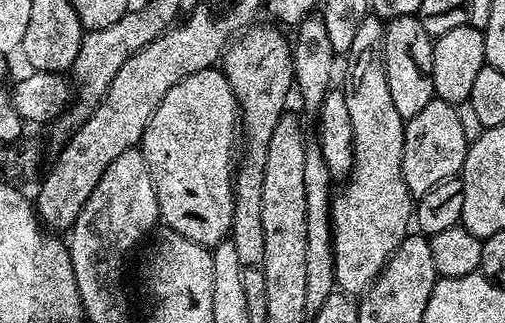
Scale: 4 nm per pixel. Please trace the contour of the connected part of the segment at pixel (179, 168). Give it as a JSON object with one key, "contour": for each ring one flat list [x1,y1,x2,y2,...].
{"contour":[[214,66,207,70,199,70,195,74,187,74,179,82,175,82,175,86,171,86,171,90,167,90,163,102,159,102,159,106,155,110,155,114,151,114,151,122,147,122,147,130,143,134,140,142,141,153,145,159,147,170,151,174,151,182,155,186,155,198,157,199,157,211,160,219,163,221,164,227,178,232,183,238,190,239,191,242,199,243,204,248,210,250,216,244,221,243,229,235,229,227,231,226,231,218,233,217,233,174,235,171,235,152,233,156,233,143,239,140,239,113,237,111,237,99,231,90,231,86,227,82,224,72,220,67]]}

